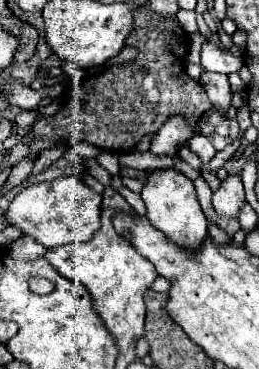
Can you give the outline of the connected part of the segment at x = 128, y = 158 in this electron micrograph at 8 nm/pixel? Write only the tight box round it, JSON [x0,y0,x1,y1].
[119,151,181,171]

